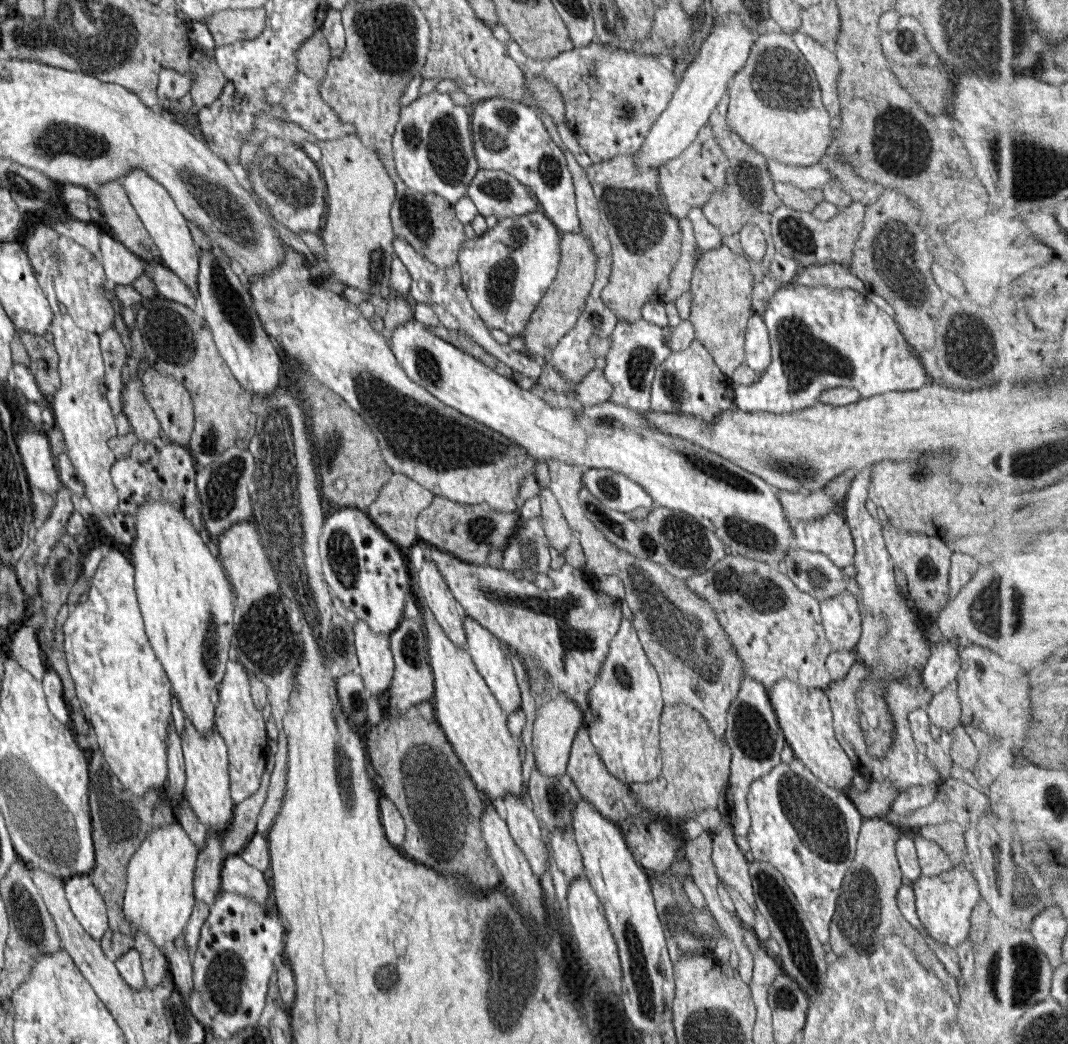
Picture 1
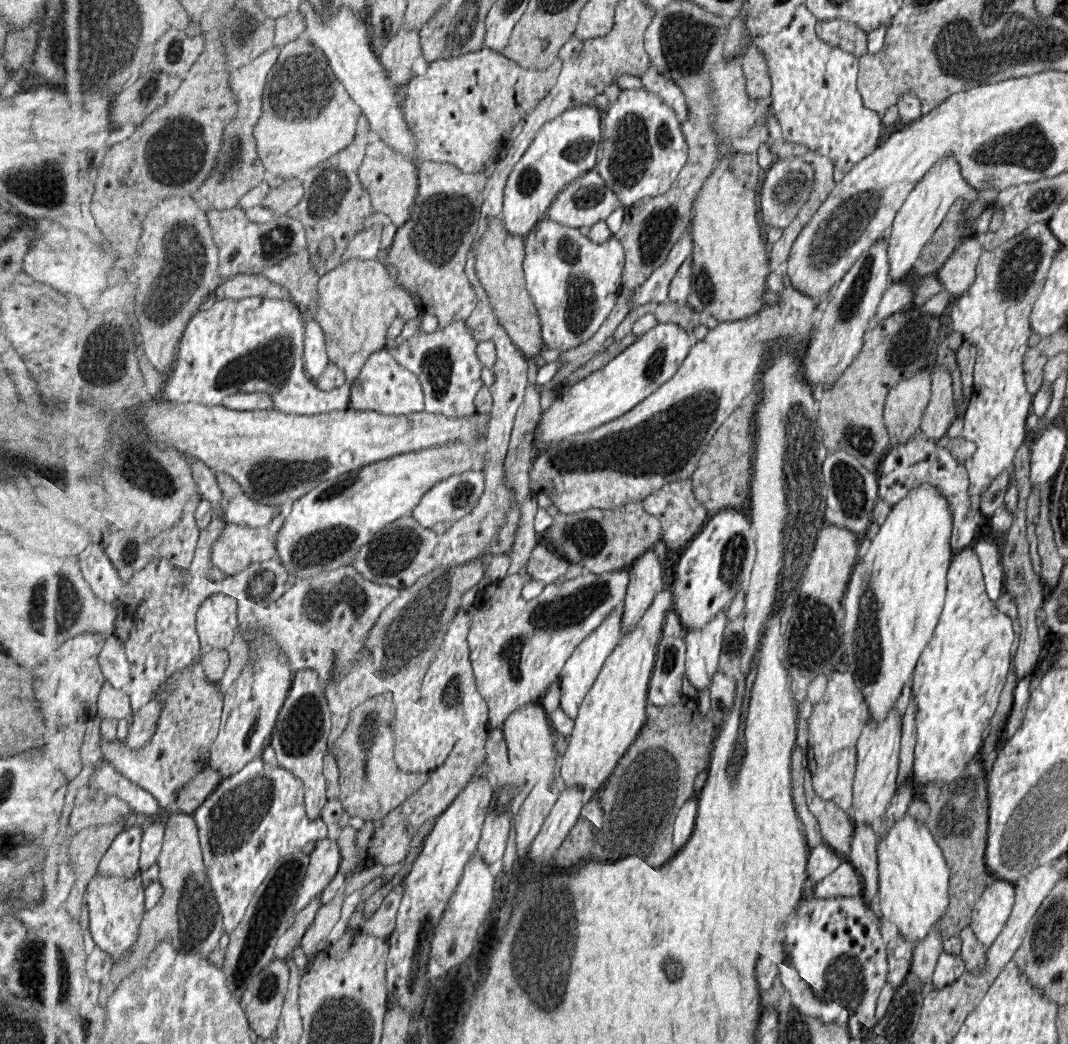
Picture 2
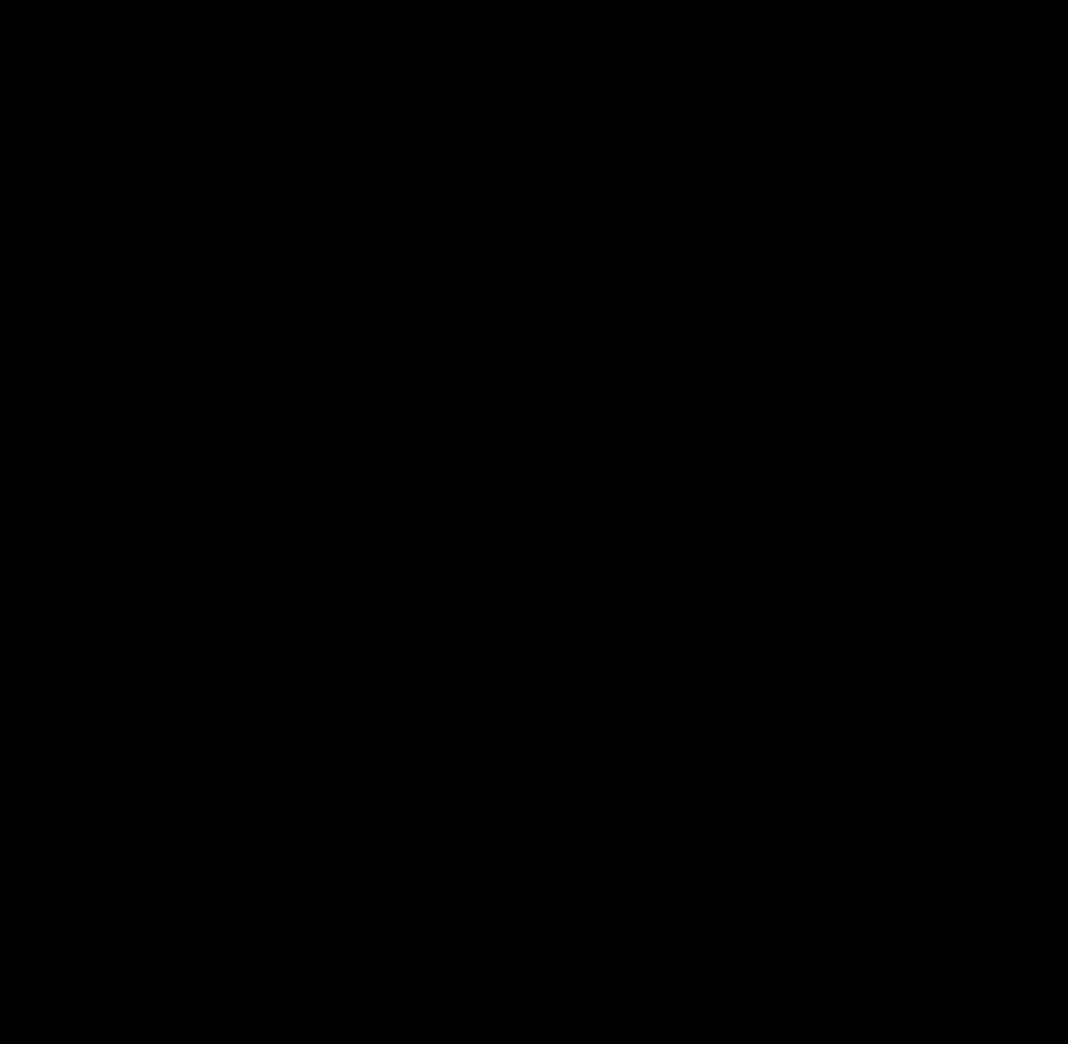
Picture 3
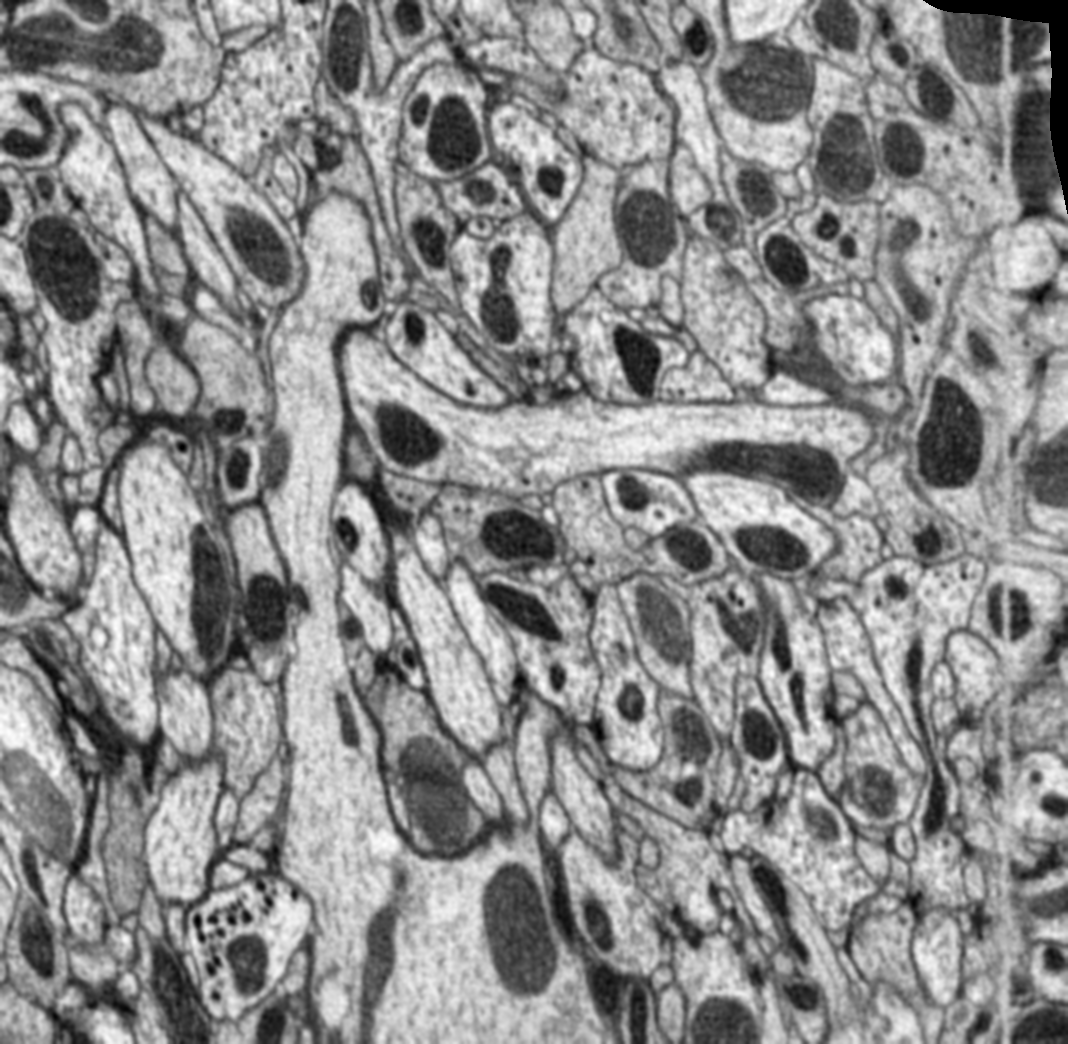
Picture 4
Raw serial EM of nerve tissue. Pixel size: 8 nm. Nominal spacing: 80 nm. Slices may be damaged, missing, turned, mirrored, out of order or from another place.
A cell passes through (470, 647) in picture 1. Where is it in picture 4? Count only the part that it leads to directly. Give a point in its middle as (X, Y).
(492, 641)

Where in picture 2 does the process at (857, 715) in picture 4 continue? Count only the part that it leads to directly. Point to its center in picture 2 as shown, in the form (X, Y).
(190, 719)

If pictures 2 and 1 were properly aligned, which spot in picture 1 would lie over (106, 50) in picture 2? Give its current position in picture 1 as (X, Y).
(972, 43)

